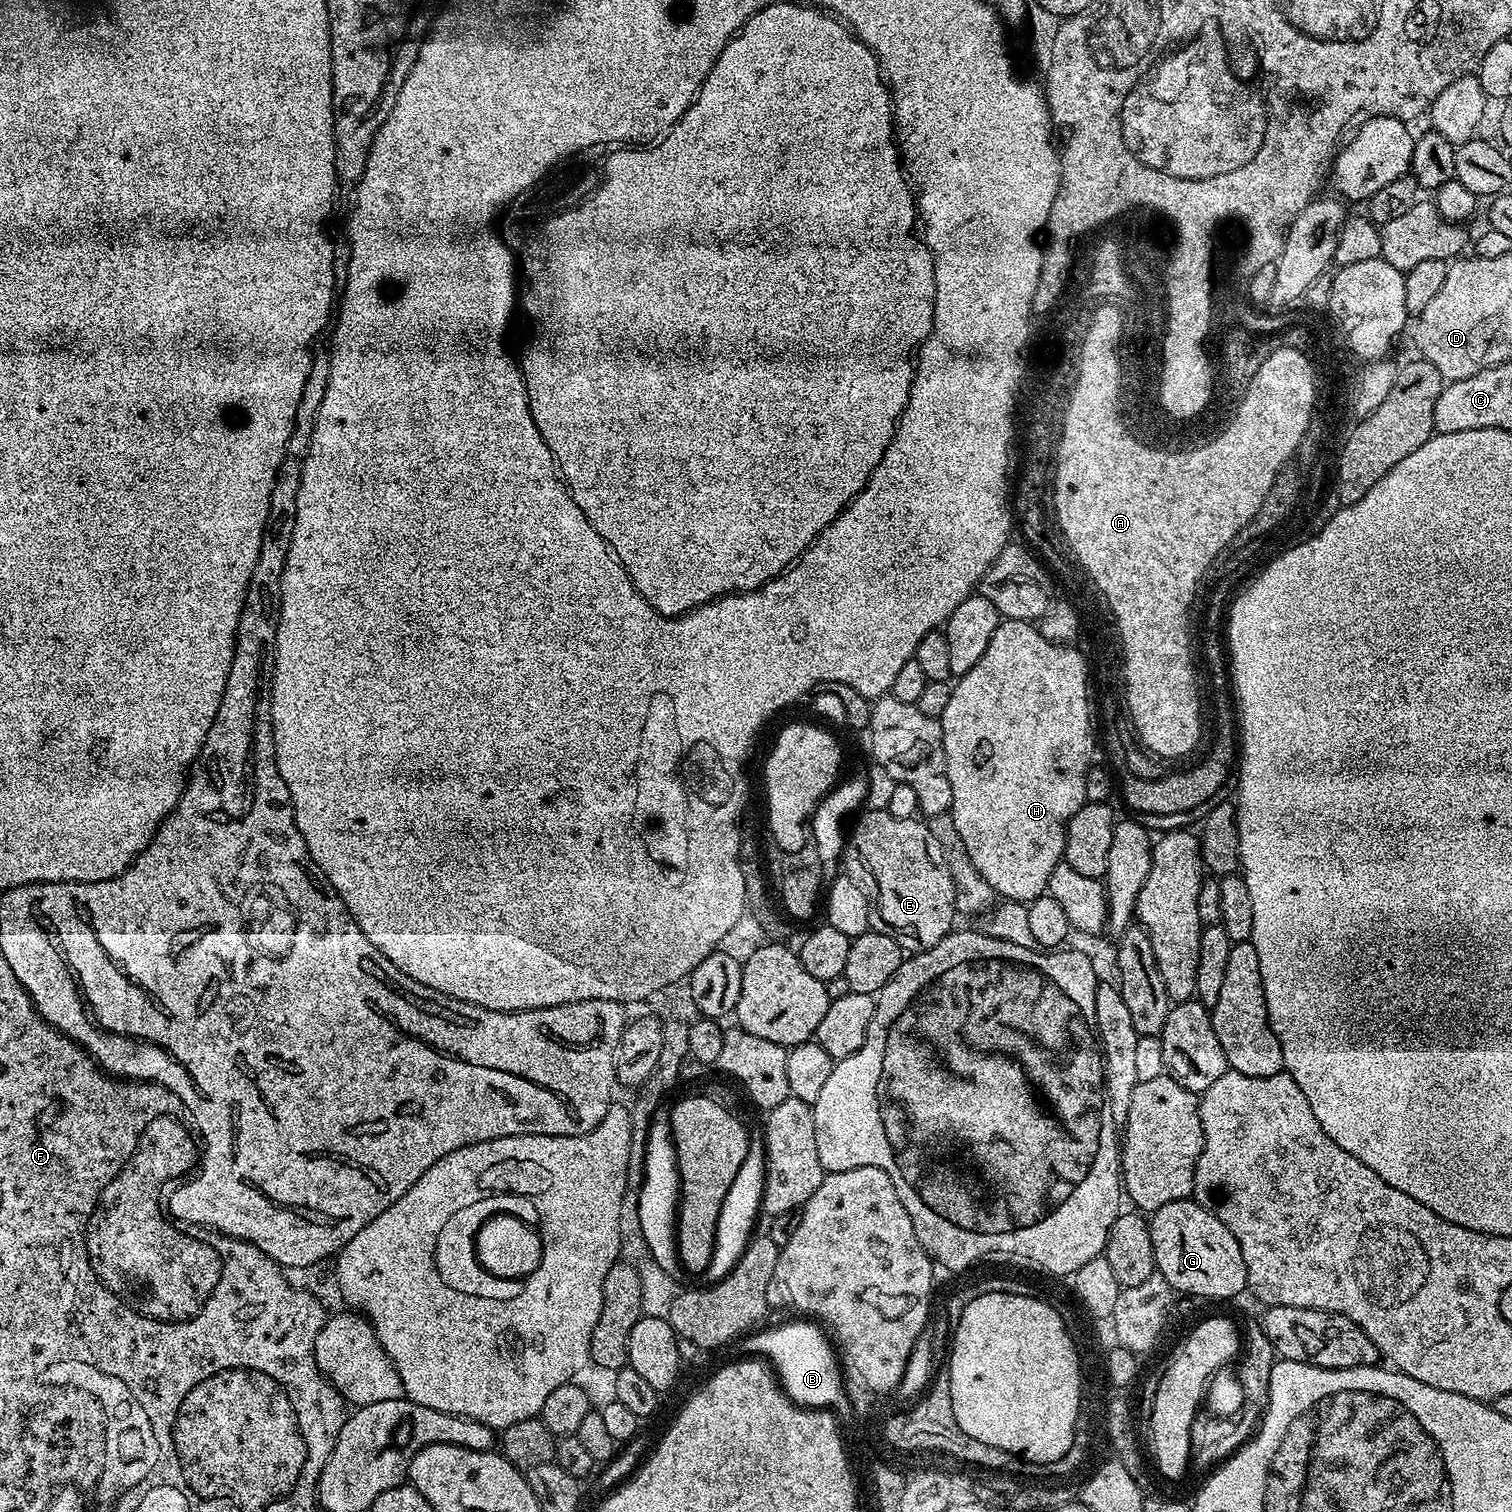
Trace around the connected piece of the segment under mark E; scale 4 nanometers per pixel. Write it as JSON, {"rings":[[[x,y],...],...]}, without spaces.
{"rings":[[[886,810],[865,811],[863,815],[847,833],[842,868],[866,894],[871,931],[894,938],[908,954],[938,946],[958,920],[954,882],[950,882],[938,838],[930,834],[927,823],[920,818],[894,818]]]}

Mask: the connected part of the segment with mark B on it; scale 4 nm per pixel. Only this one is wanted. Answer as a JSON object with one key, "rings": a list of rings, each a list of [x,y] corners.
{"rings":[[[804,1318],[793,1320],[796,1320],[793,1324],[780,1324],[777,1328],[761,1327],[745,1335],[738,1344],[744,1351],[741,1353],[767,1361],[774,1369],[774,1375],[784,1393],[801,1408],[827,1410],[837,1418],[848,1415],[851,1417],[854,1409],[848,1397],[848,1390],[845,1387],[846,1376],[842,1371],[842,1364],[833,1341],[819,1323],[809,1322]]]}

